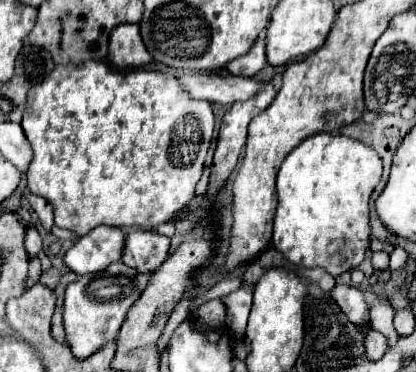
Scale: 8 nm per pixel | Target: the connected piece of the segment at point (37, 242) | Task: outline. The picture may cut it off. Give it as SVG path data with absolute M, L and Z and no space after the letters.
M30 228L26 234L26 250L30 256L36 256L42 250L42 238L36 228Z

